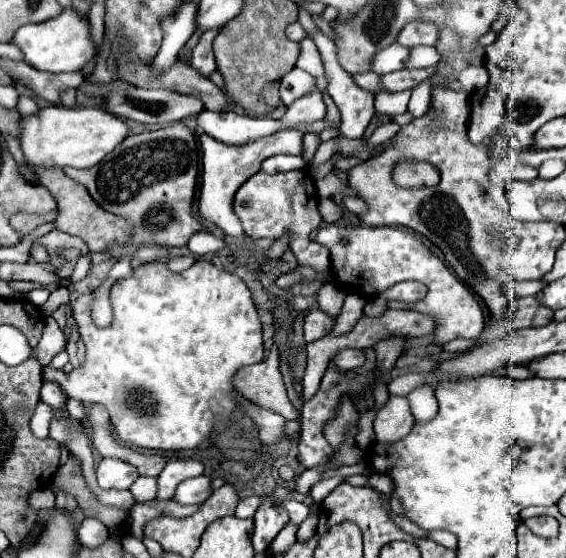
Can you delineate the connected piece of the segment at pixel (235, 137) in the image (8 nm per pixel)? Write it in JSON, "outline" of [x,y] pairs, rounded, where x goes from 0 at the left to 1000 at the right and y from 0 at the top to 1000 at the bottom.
{"outline":[[[359,195],[348,206],[348,224],[359,228],[359,235],[390,256],[405,260],[426,260],[443,249],[458,249],[465,242],[493,235],[500,224],[486,213],[475,210],[440,210],[440,206],[422,206],[415,199],[398,199],[398,203],[380,203]]]}

